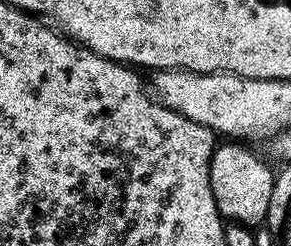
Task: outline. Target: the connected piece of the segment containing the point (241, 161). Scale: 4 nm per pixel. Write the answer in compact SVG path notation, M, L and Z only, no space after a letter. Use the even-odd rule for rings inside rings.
M234 139L222 144L210 156L208 171L208 183L212 183L212 199L216 199L218 213L227 222L235 221L251 227L261 226L268 215L268 203L272 203L275 170L270 170L265 159L257 157L246 146L249 144L239 143Z

